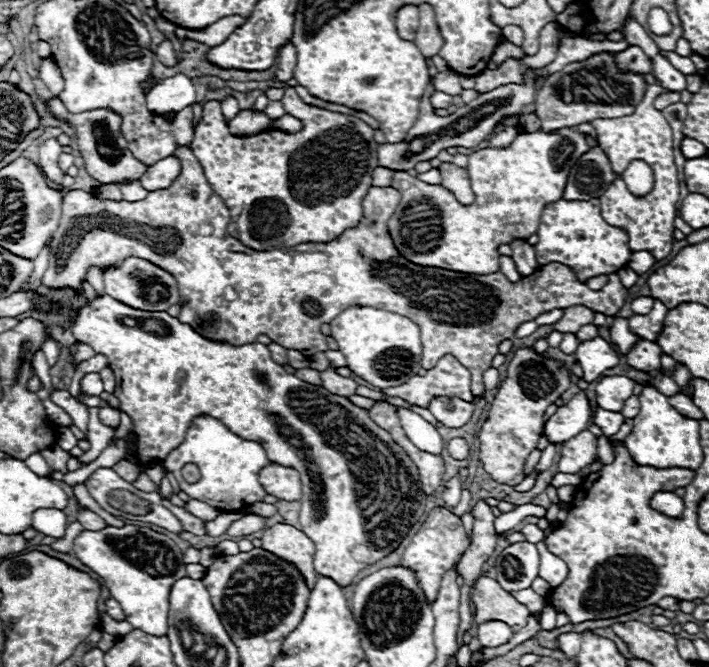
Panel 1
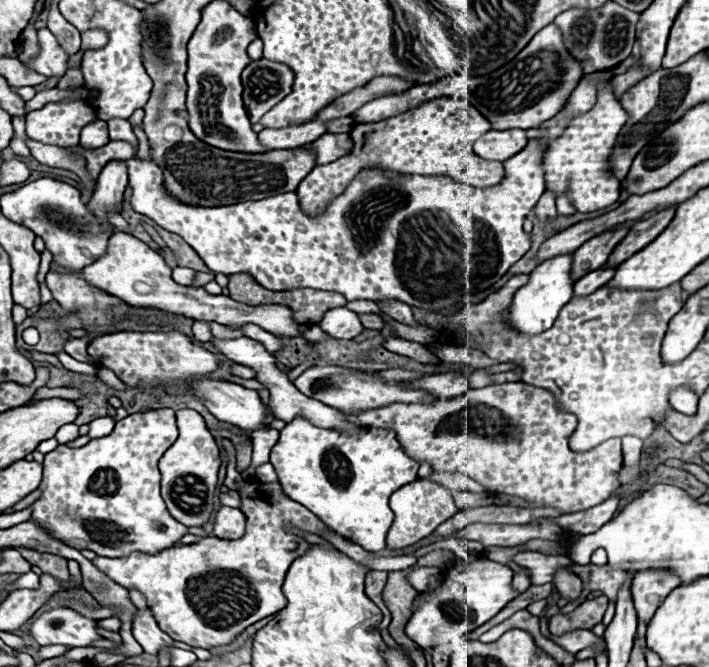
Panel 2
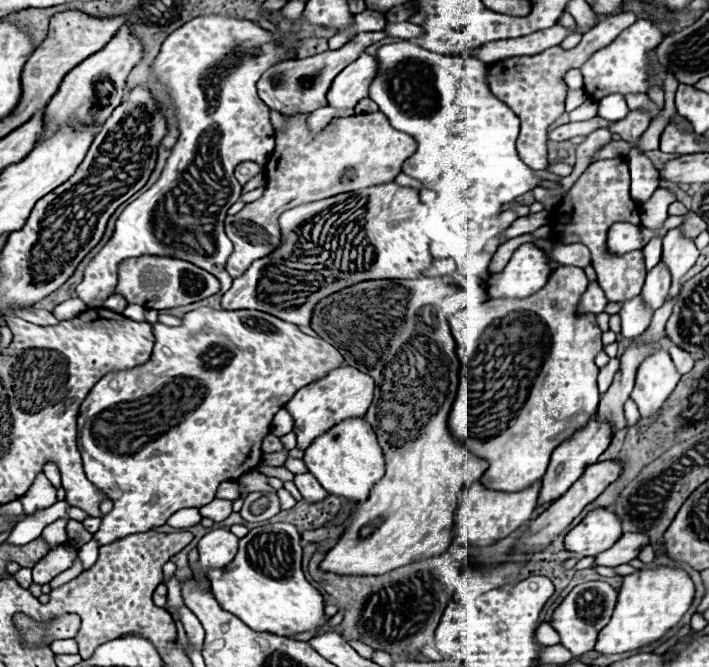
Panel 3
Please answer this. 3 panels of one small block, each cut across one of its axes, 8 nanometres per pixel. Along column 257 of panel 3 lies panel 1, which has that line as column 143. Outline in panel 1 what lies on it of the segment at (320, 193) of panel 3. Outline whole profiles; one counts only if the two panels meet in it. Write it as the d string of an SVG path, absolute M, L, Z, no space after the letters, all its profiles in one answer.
M186 146L186 148L178 148L178 152L174 152L174 156L180 158L182 162L182 174L178 176L178 180L166 188L166 190L154 190L150 192L144 200L140 202L114 202L114 200L98 200L94 194L90 192L84 192L84 190L72 190L72 192L66 192L64 194L64 202L62 202L62 216L60 216L60 226L56 230L56 234L52 236L52 248L50 250L50 264L48 264L48 270L44 274L44 280L42 284L48 286L48 288L72 288L72 290L82 290L82 282L86 280L86 272L88 268L98 268L100 272L104 268L118 268L126 258L134 256L134 258L142 258L142 260L148 260L160 268L164 268L166 272L172 272L172 276L178 280L178 288L182 292L182 312L180 312L180 320L190 324L194 330L198 330L202 336L206 338L212 338L212 340L226 340L226 342L232 342L232 344L250 344L250 342L256 342L256 338L260 334L268 336L272 342L284 346L284 348L294 348L294 350L308 350L308 348L314 348L316 346L316 352L324 352L328 350L326 346L326 340L324 340L324 334L320 332L320 324L324 322L330 322L334 320L334 316L338 316L340 312L344 312L344 308L348 306L370 306L370 308L382 308L386 312L398 312L402 316L410 316L416 324L422 326L422 348L424 348L424 354L422 354L422 368L430 370L434 368L434 364L446 356L446 354L452 354L454 358L458 358L460 364L464 364L470 374L472 374L472 396L482 396L484 394L484 384L482 384L482 374L490 368L492 364L492 358L498 354L498 344L506 338L512 338L514 332L518 330L518 326L522 322L528 322L528 320L534 320L536 316L544 314L544 312L550 312L552 308L568 308L568 306L576 306L576 304L582 304L594 312L602 312L606 316L614 316L624 300L626 300L626 294L628 294L628 288L622 286L620 282L620 276L614 274L610 276L608 284L602 288L602 290L590 290L584 282L578 280L578 276L572 270L572 268L566 268L564 264L548 264L548 266L540 266L534 274L518 280L518 282L510 282L500 270L494 272L494 274L486 274L486 276L476 276L476 274L464 274L464 272L450 272L450 270L442 270L442 268L418 268L416 264L410 264L408 260L402 260L402 256L398 256L392 240L390 240L390 234L386 230L386 222L390 220L390 216L394 214L394 210L398 208L400 204L400 192L394 190L394 188L376 188L372 186L370 192L366 194L366 200L364 200L364 216L362 216L362 224L358 224L358 228L350 228L346 230L338 240L332 240L328 244L314 244L314 242L308 242L308 244L298 244L298 246L292 246L290 250L270 250L270 252L256 252L248 246L244 246L242 242L238 242L236 238L232 238L228 232L226 232L226 218L230 218L230 210L226 208L226 204L214 194L214 190L210 188L210 184L206 182L206 176L204 176L204 170L202 166L198 164L198 160L194 158L192 150Z

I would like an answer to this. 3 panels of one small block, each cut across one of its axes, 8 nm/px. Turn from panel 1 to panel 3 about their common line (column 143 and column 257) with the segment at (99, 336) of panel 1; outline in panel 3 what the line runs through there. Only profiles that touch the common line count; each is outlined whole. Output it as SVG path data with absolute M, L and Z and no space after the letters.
M198 308L198 310L192 310L190 314L186 314L182 318L182 326L166 326L166 324L154 322L152 332L154 332L156 340L154 340L154 352L152 352L150 362L146 362L134 370L110 372L106 378L96 382L94 388L84 398L84 402L80 406L80 414L78 414L78 424L80 424L78 426L78 432L80 432L78 446L80 446L80 454L82 454L82 462L84 462L84 472L86 472L88 480L96 488L106 492L106 496L114 502L112 512L102 518L102 524L98 532L94 534L94 538L98 540L100 546L110 544L122 536L146 532L146 530L156 528L156 526L164 526L168 522L168 518L182 508L200 508L204 504L212 502L220 482L238 478L238 476L246 474L248 470L252 470L260 464L260 460L262 460L262 450L260 450L262 438L270 432L270 424L272 424L274 414L280 408L284 408L286 402L300 388L304 388L306 384L326 376L326 372L330 372L332 368L338 368L344 364L342 354L334 346L324 342L322 338L312 338L312 336L304 334L298 326L284 322L284 320L278 320L276 316L270 316L270 314L260 312L260 310Z

